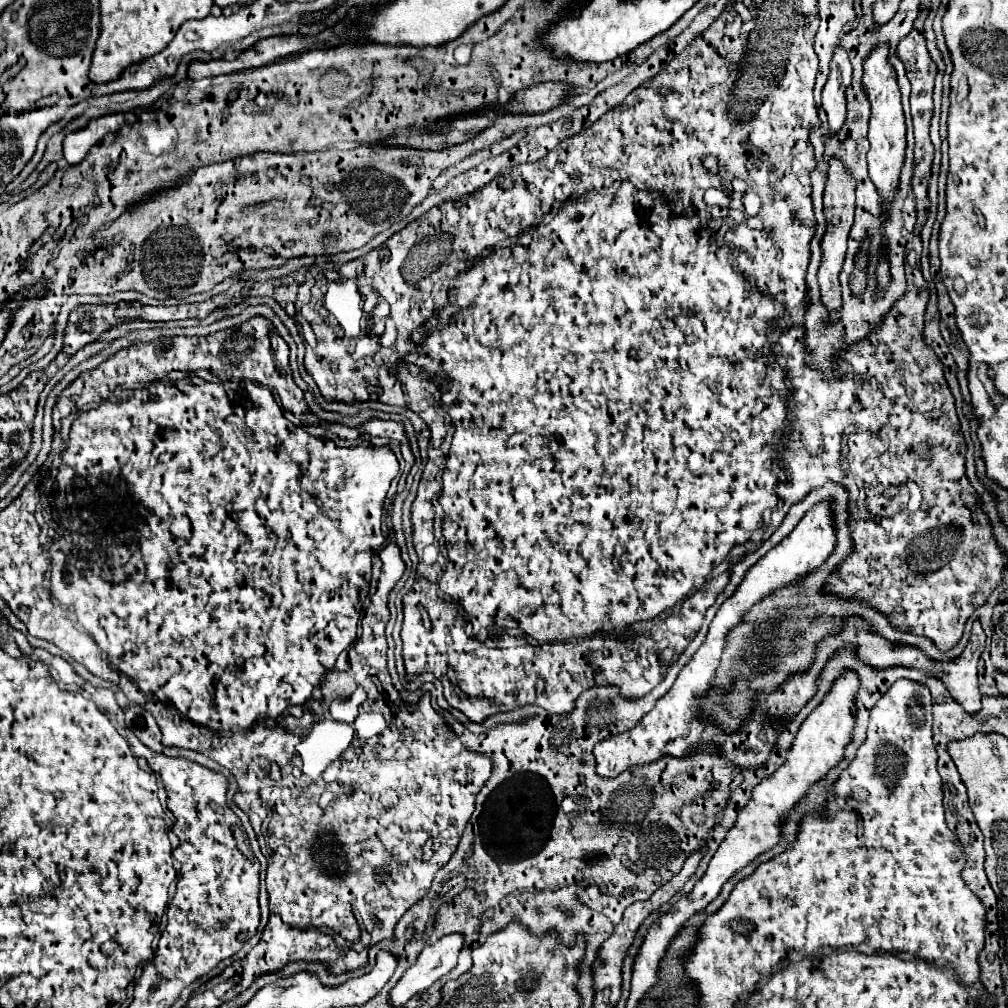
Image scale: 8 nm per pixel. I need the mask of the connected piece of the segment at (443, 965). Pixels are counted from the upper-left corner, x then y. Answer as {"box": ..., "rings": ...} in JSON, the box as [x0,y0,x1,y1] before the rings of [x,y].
{"box":[390,933,464,1007],"rings":[[[450,933],[442,937],[436,945],[428,945],[422,949],[418,961],[402,975],[398,985],[390,991],[390,1003],[400,1007],[416,993],[426,991],[440,977],[448,975],[456,967],[456,957],[464,947],[462,933]]]}

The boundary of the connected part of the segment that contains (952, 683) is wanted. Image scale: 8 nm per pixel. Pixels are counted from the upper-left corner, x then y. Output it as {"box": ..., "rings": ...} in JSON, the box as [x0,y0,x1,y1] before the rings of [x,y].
{"box":[924,621,984,711],"rings":[[[974,621],[972,637],[968,647],[960,657],[952,661],[930,661],[924,669],[928,675],[934,675],[944,681],[950,695],[968,711],[980,711],[980,691],[978,691],[978,661],[984,653],[984,629],[980,621]]]}

